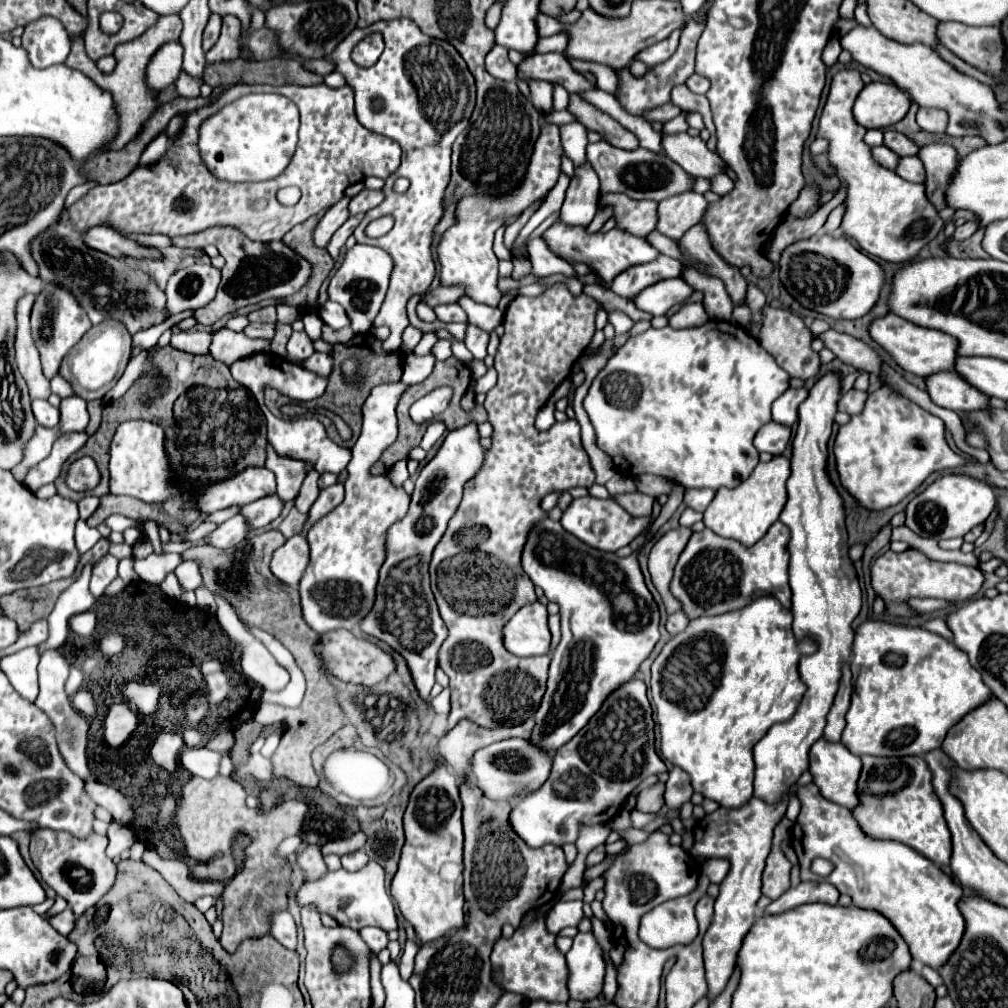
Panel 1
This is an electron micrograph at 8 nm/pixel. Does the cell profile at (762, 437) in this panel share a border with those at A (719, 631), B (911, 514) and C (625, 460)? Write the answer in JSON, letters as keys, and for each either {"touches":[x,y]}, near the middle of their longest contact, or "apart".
{"A":"apart","B":"apart","C":{"touches":[755,435]}}

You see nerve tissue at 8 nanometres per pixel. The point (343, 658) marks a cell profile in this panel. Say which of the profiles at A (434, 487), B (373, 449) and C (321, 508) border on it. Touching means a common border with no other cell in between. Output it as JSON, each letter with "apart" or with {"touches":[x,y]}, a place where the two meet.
{"A":{"touches":[368,637]},"B":{"touches":[339,629]},"C":"apart"}

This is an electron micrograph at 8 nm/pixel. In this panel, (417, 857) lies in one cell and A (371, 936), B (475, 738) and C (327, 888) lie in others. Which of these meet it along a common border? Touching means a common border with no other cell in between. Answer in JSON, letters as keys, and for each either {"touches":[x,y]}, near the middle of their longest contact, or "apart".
{"A":"apart","B":{"touches":[453,773]},"C":{"touches":[392,898]}}

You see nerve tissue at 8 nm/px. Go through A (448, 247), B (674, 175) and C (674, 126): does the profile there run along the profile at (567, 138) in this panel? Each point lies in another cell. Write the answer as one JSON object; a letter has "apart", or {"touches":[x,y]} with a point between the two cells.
{"A":{"touches":[560,139]},"B":{"touches":[585,151]},"C":"apart"}

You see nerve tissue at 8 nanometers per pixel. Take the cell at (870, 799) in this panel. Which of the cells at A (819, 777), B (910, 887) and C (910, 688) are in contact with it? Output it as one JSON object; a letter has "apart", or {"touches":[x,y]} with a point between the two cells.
{"A":{"touches":[856,785]},"B":{"touches":[893,841]},"C":{"touches":[892,756]}}

